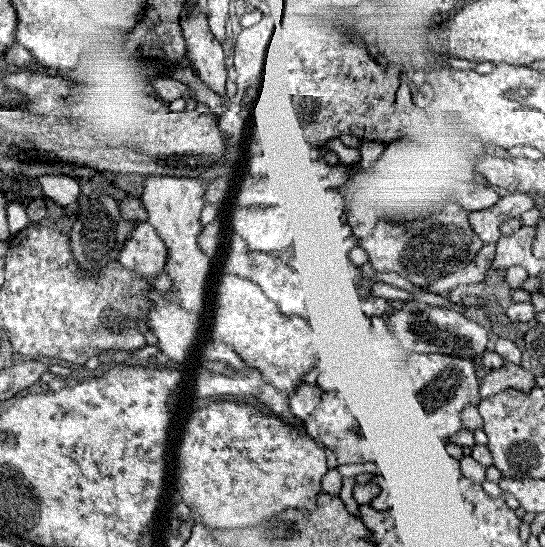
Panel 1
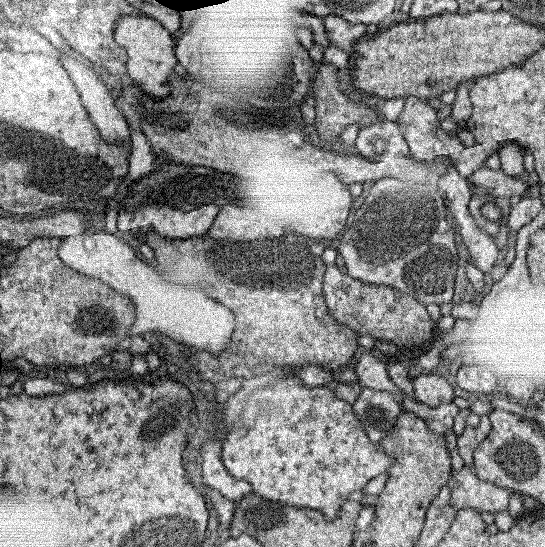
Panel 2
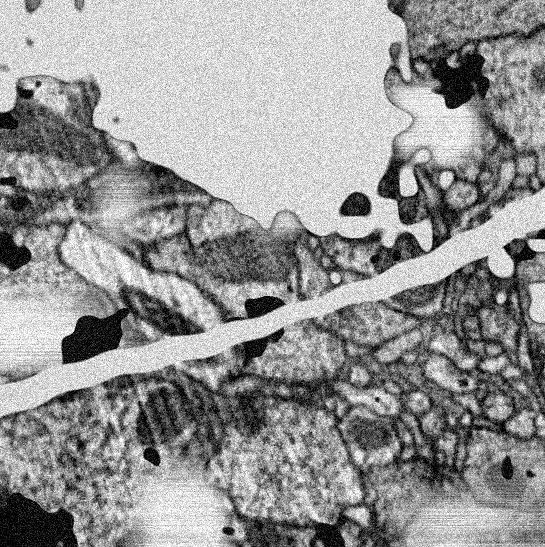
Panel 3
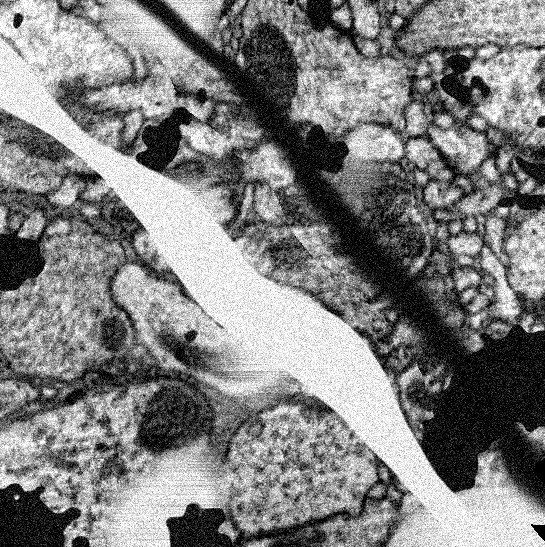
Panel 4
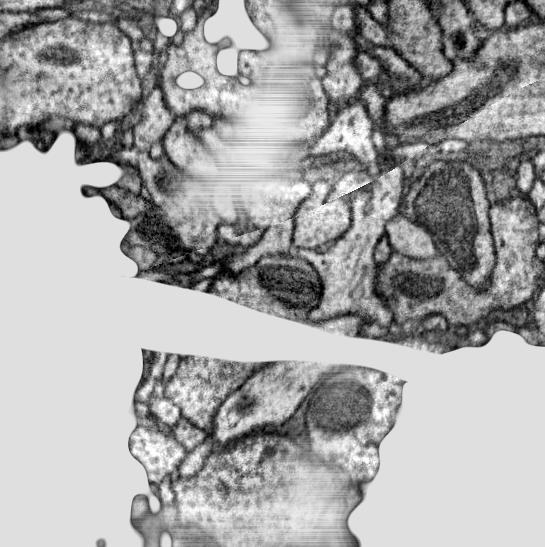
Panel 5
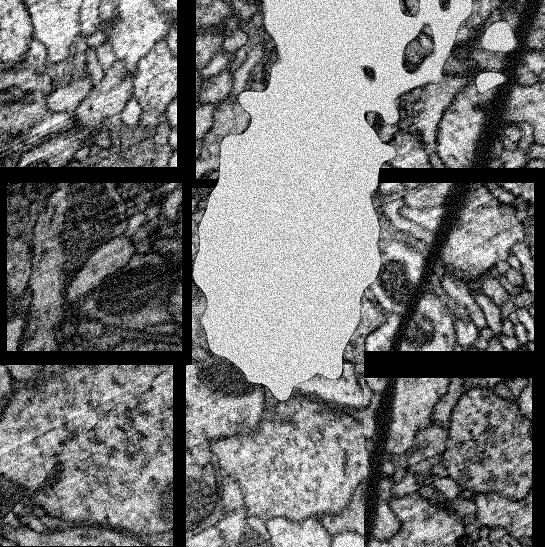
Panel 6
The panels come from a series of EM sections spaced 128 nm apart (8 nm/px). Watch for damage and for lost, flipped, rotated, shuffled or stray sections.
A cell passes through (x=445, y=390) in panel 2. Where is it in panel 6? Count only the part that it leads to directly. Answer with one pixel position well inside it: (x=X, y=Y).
(x=431, y=442)

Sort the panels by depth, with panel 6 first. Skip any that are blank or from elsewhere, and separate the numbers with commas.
6, 5, 1, 4, 3, 2

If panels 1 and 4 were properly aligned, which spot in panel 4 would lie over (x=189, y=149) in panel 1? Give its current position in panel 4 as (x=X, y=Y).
(x=210, y=74)

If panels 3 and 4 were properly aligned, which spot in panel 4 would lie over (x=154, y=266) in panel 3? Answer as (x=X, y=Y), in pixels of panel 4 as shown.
(x=171, y=289)

